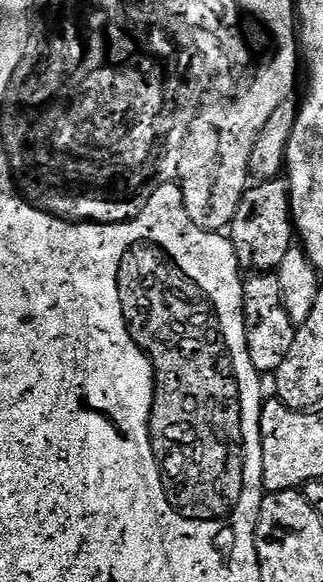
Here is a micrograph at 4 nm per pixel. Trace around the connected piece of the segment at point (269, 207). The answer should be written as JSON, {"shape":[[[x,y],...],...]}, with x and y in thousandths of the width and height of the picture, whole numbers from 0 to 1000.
{"shape":[[[858,302],[845,309],[808,311],[768,321],[706,390],[706,407],[746,462],[774,467],[854,464],[885,433],[910,423],[895,313]]]}

